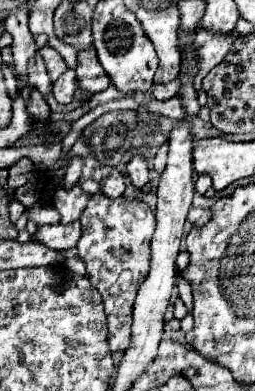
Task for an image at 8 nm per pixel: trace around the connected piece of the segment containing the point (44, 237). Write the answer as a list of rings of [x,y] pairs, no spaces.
[[[55,224],[55,226],[39,226],[35,232],[35,242],[41,242],[43,246],[51,250],[67,250],[77,244],[81,238],[81,224]]]

